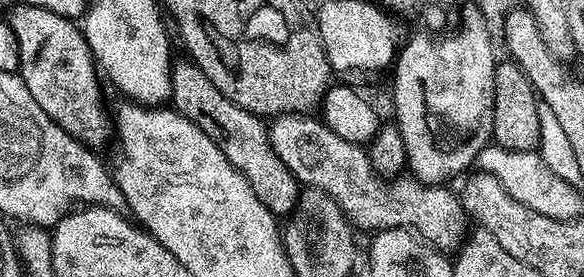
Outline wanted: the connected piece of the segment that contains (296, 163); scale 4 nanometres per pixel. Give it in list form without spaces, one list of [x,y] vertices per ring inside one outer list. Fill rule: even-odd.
[[[277,116],[268,128],[268,141],[272,143],[274,154],[278,154],[296,181],[310,188],[319,188],[334,198],[353,225],[357,229],[365,228],[368,234],[391,224],[407,226],[425,244],[432,245],[442,253],[448,254],[459,249],[465,235],[466,213],[459,195],[455,191],[452,193],[451,187],[423,184],[411,174],[385,178],[376,172],[368,160],[367,151],[361,145],[346,142],[346,138],[338,138],[334,130],[324,125],[323,119],[313,116]]]

